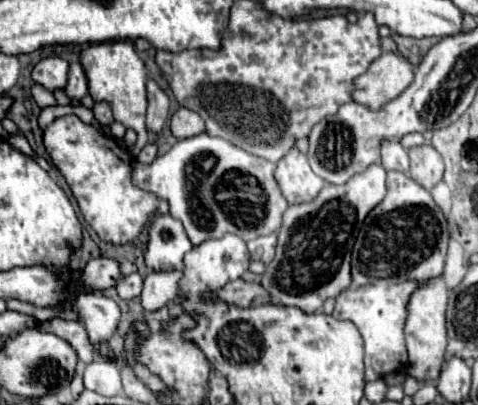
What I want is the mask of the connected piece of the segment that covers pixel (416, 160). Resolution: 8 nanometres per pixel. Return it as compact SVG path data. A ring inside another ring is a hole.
M419 145L409 149L409 177L415 179L425 189L431 189L443 179L443 159L431 145Z

